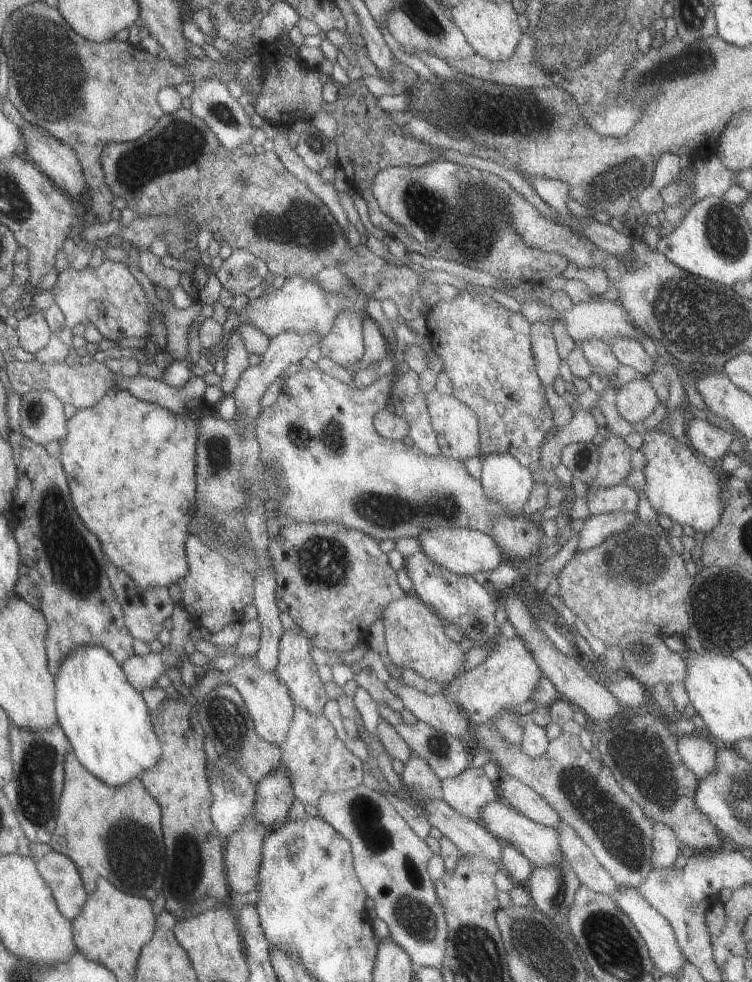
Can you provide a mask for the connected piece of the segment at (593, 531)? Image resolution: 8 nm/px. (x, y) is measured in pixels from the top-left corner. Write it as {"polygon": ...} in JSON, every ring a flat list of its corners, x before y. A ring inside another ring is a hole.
{"polygon":[[599,514,599,516,589,516,583,526,579,528,577,536,577,552,585,552,591,550,593,546,601,544,607,536,621,532,621,528,625,530,625,526,629,526,629,522,633,522,637,516,635,514]]}

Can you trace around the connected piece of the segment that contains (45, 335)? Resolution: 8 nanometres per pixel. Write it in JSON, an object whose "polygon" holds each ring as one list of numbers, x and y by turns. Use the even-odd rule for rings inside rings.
{"polygon":[[33,312,31,316,25,316,23,320,19,320,15,326,15,332,17,332,19,348,29,354,35,354,37,350,41,350,49,342,49,336,51,336,39,312]]}

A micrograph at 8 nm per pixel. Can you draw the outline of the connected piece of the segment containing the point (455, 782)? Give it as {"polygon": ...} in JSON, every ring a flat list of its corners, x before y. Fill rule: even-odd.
{"polygon":[[465,768,455,778,441,780,441,800,457,814,481,822,481,810,495,802,497,784,489,782,483,770]]}

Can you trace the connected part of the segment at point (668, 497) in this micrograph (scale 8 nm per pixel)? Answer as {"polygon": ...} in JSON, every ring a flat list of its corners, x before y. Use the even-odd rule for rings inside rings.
{"polygon":[[667,428,645,430,641,434,641,454,645,456,645,466,641,470,645,486,641,492,655,514,667,516,681,528,691,526,699,536,709,534,717,526,717,520,721,522,719,514,723,514,723,510,717,496,723,490,723,478,715,476,711,468,701,464,691,446,673,438]]}

